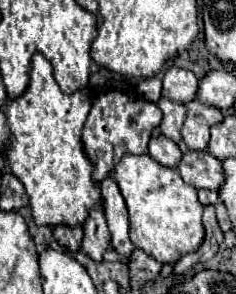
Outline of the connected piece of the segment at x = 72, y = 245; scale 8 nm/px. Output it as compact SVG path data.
M55 226L53 228L53 236L55 240L65 246L67 250L71 252L77 252L81 248L81 240L83 240L83 228L81 226L75 226L75 228L69 228L69 226Z

